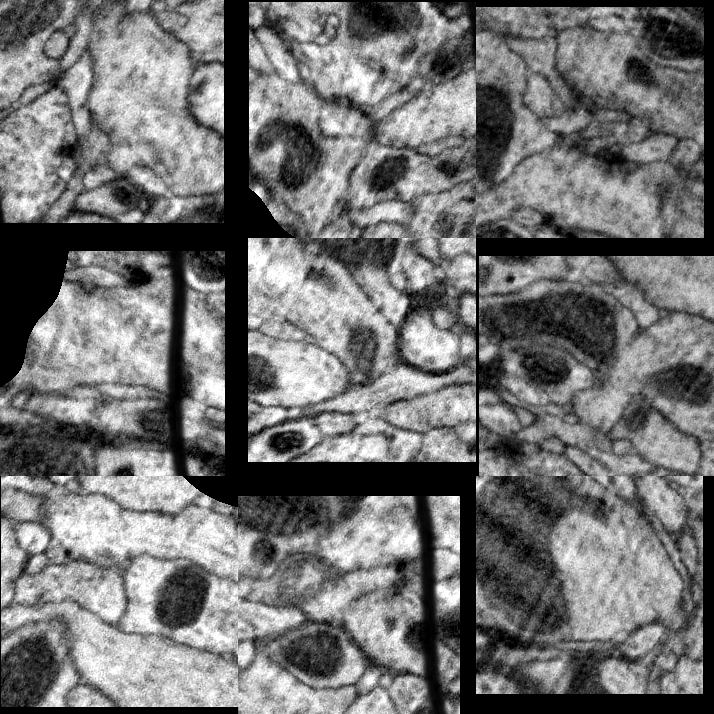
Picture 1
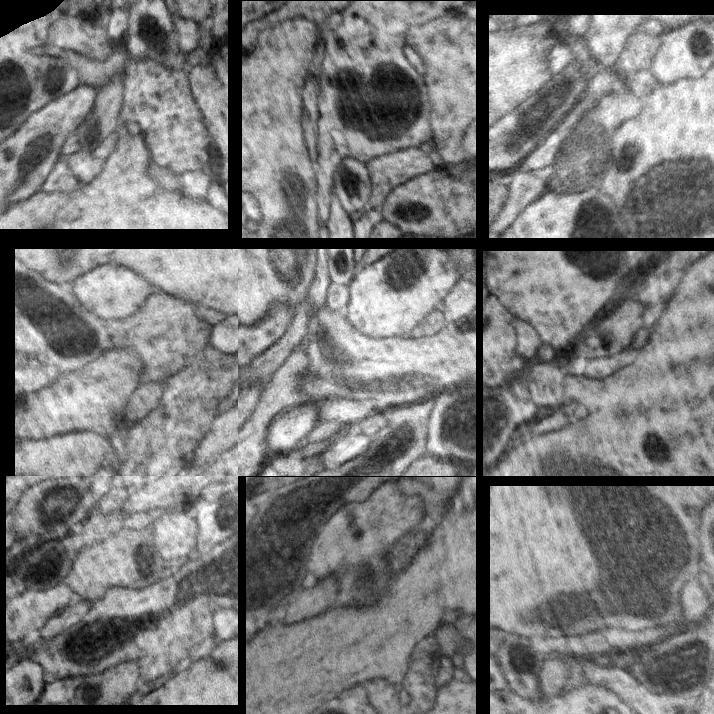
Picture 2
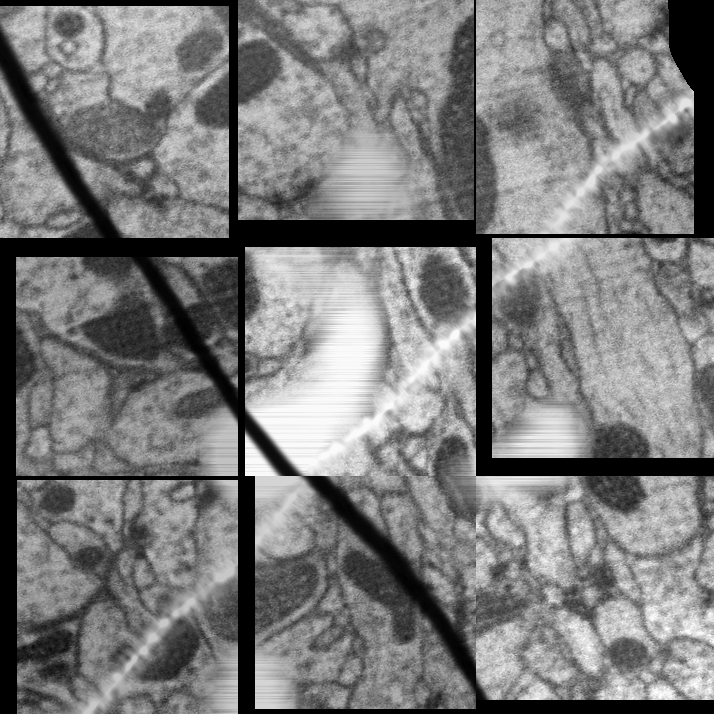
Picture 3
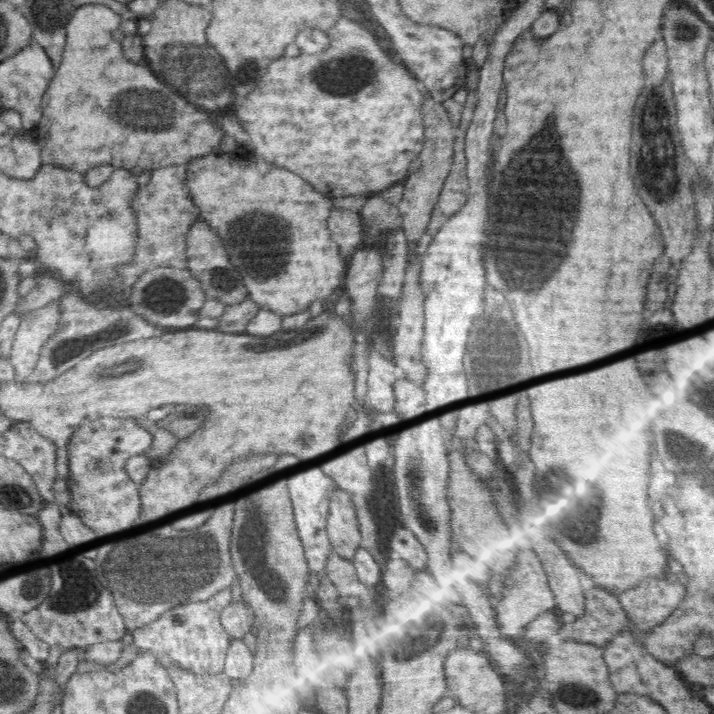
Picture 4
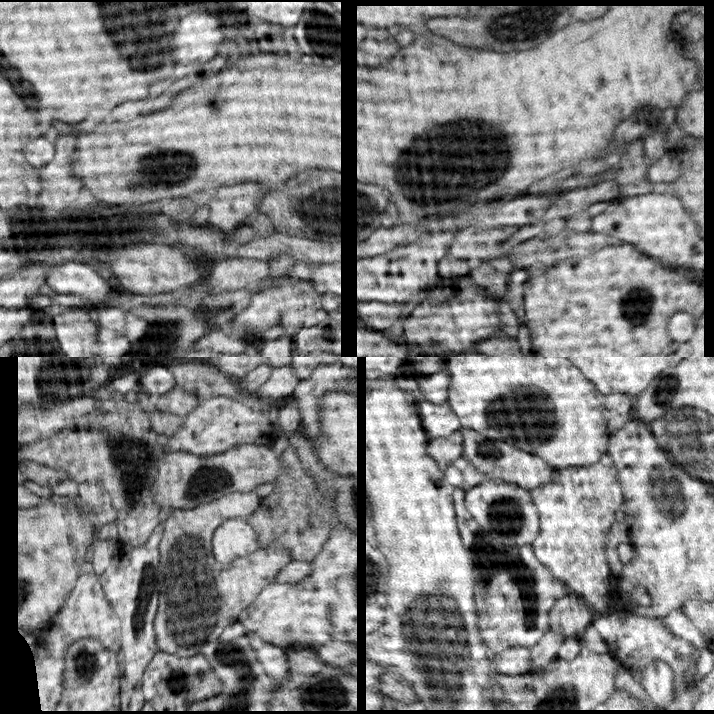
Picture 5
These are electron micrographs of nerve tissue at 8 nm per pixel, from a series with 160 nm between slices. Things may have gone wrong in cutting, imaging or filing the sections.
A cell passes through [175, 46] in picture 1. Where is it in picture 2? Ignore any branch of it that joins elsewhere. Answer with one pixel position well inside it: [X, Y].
[254, 109]

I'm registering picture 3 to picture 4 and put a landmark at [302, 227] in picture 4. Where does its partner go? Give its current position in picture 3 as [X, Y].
[254, 253]

